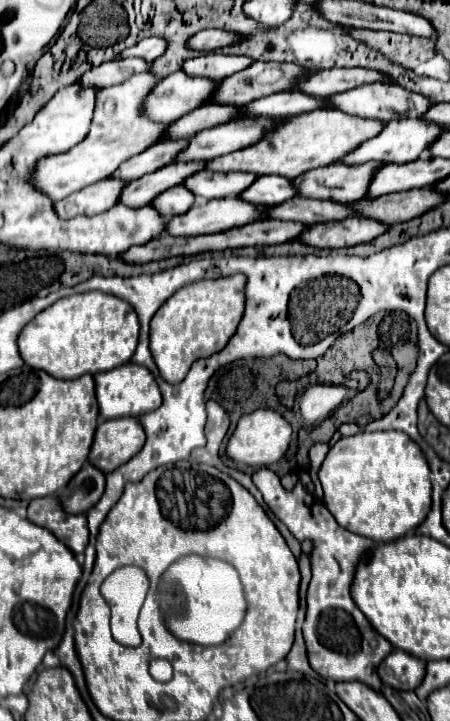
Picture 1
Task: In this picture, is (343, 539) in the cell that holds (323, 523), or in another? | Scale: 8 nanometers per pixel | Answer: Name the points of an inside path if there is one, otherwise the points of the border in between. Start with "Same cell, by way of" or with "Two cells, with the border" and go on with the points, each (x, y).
Same cell, by way of (334, 543)

